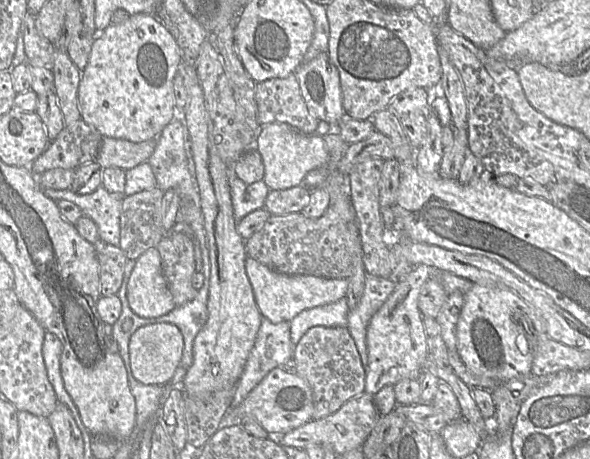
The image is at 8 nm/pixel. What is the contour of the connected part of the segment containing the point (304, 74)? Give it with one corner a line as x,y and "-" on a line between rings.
327,52
302,63
295,74
309,112
320,121
338,126
346,114
339,71

